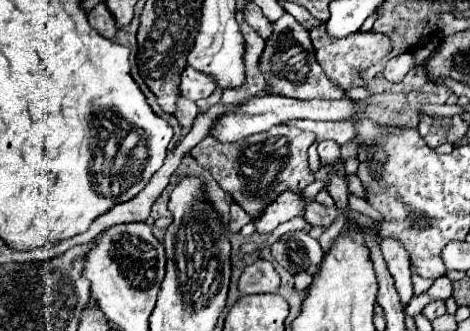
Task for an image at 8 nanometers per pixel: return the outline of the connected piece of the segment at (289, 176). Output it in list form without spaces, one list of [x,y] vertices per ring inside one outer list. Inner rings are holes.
[[[281,125],[281,131],[273,131],[273,137],[247,137],[233,145],[222,145],[220,142],[207,136],[193,149],[193,159],[207,169],[219,187],[229,193],[229,197],[249,213],[251,221],[255,221],[273,199],[277,199],[283,191],[301,191],[309,183],[315,181],[315,175],[307,167],[307,149],[315,143],[315,135],[297,135],[295,127]],[[267,139],[275,139],[267,143]],[[243,145],[261,145],[261,147],[243,147]]]

